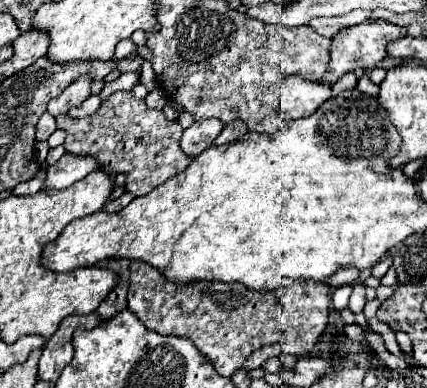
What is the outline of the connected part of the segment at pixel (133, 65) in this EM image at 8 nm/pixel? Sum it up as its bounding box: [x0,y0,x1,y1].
[116,57,144,73]

